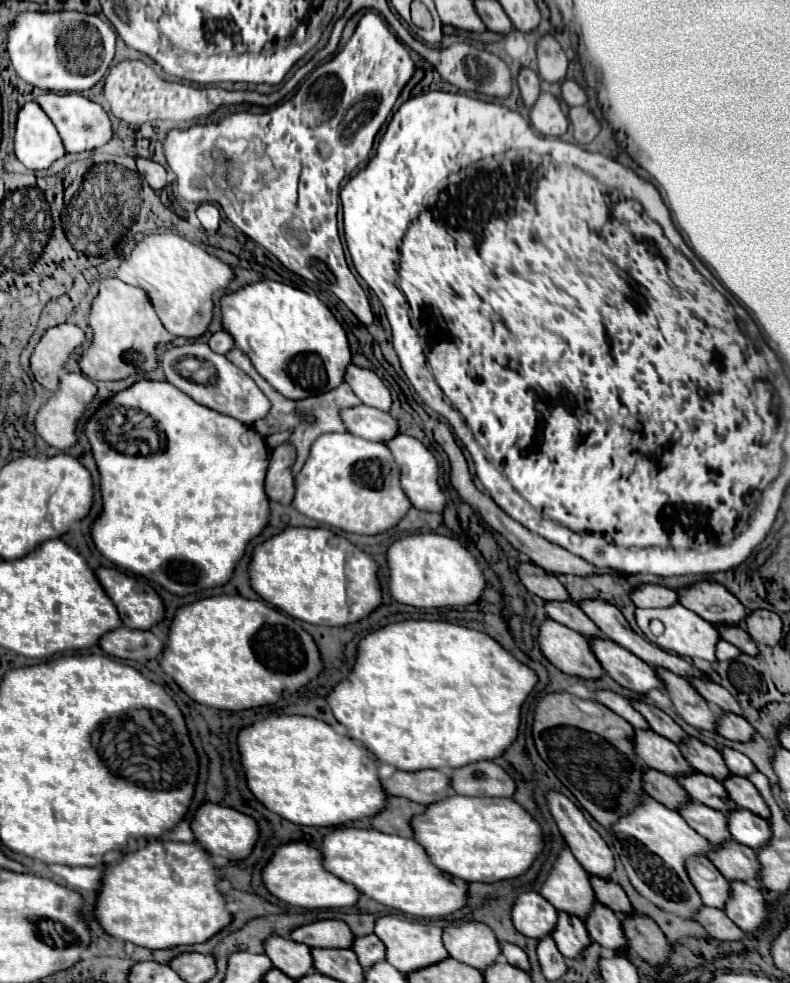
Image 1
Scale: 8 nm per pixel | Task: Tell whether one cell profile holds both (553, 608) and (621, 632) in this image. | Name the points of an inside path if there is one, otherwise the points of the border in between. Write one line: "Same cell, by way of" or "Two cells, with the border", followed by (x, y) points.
Two cells, with the border (578, 603), (579, 607), (598, 625), (598, 628), (602, 631), (603, 637)

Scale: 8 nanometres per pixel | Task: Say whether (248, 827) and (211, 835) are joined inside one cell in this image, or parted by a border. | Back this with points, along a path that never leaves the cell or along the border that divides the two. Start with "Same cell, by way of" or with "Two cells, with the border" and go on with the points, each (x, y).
Same cell, by way of (242, 844)

